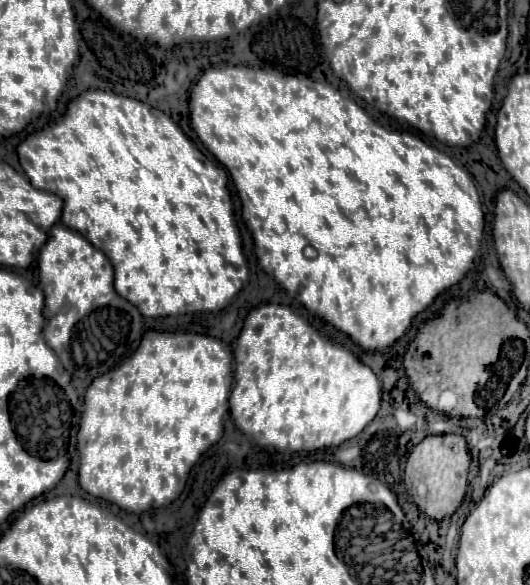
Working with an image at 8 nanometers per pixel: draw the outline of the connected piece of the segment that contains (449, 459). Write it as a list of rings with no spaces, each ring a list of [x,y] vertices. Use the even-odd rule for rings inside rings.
[[[429,435],[419,441],[405,459],[403,481],[409,481],[409,493],[417,507],[431,519],[445,519],[461,505],[469,483],[471,455],[463,435]]]

